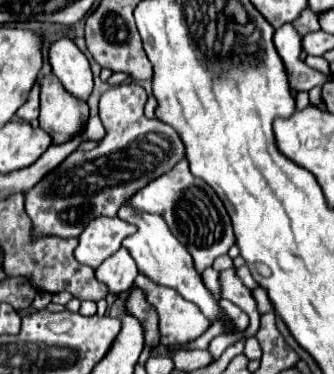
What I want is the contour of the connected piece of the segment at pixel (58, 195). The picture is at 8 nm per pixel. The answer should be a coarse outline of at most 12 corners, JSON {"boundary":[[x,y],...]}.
{"boundary":[[135,80],[99,102],[107,136],[25,194],[35,236],[73,238],[171,170],[177,130]]}

